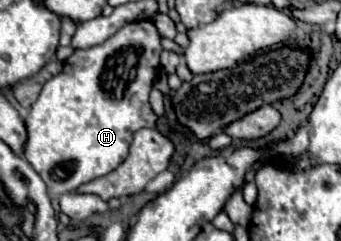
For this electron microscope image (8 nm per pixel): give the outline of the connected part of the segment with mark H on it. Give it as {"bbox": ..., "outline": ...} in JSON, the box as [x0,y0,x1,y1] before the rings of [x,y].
{"bbox":[24,21,162,195],"outline":[[[134,21],[124,25],[102,45],[74,51],[74,55],[64,61],[62,73],[44,83],[40,97],[36,99],[24,121],[28,131],[24,157],[44,179],[50,195],[70,193],[82,183],[110,173],[128,155],[132,133],[142,127],[154,127],[156,115],[150,109],[148,93],[160,71],[160,53],[162,45],[156,27],[150,21]]]}

